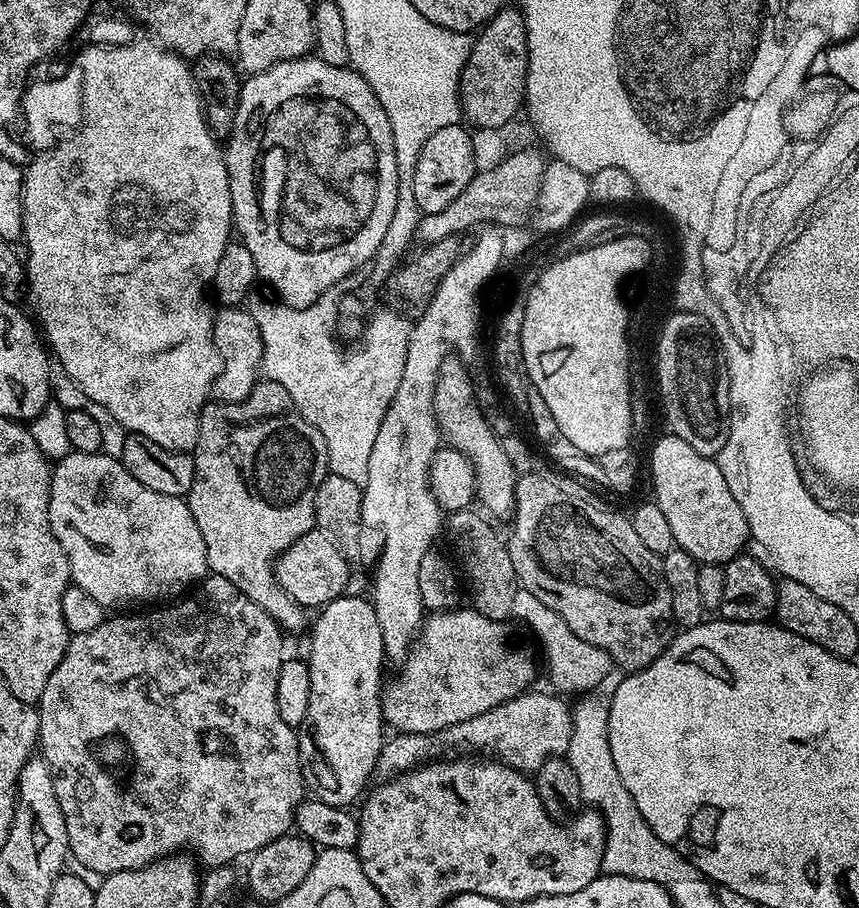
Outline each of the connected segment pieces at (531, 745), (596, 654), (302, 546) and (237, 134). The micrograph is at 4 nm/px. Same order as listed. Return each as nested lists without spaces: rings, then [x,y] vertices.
[[[525,690],[513,700],[494,706],[494,710],[478,714],[478,718],[458,722],[437,732],[427,732],[424,736],[401,732],[393,735],[393,740],[392,737],[385,739],[376,763],[375,775],[380,778],[391,778],[412,768],[421,767],[422,762],[432,762],[449,754],[484,753],[491,754],[505,768],[534,774],[543,766],[545,760],[560,758],[567,753],[572,733],[572,708],[564,701],[567,699],[551,691],[532,691]]]
[[[518,589],[514,594],[514,601],[512,603],[512,616],[513,619],[524,622],[544,643],[544,652],[546,654],[546,666],[548,668],[548,676],[553,684],[551,687],[560,694],[568,694],[564,692],[576,692],[575,694],[583,694],[593,689],[594,686],[598,686],[602,682],[603,678],[609,673],[612,667],[614,667],[612,659],[606,654],[604,650],[599,650],[598,647],[592,646],[592,644],[585,642],[578,635],[574,634],[570,626],[567,626],[563,621],[560,614],[554,613],[554,610],[548,606],[543,605],[538,598],[535,598],[534,594],[530,594],[529,591],[524,589]]]
[[[314,527],[276,559],[276,583],[287,596],[294,598],[294,602],[306,610],[316,610],[349,591],[348,568],[350,562],[340,552],[338,545],[321,528]]]
[[[309,54],[302,58],[298,58],[297,60],[287,60],[281,64],[274,64],[270,66],[269,69],[266,69],[265,72],[256,75],[249,75],[240,85],[240,101],[236,107],[234,126],[226,137],[224,160],[228,163],[228,181],[230,182],[230,194],[232,195],[232,218],[235,231],[238,233],[238,236],[240,232],[239,239],[246,246],[246,250],[250,250],[250,254],[254,254],[254,266],[256,267],[257,277],[259,277],[261,281],[265,280],[265,282],[276,291],[273,293],[290,306],[294,306],[295,308],[305,308],[306,306],[310,306],[326,290],[340,286],[340,283],[342,283],[351,272],[357,271],[356,273],[359,273],[361,269],[369,263],[369,260],[371,260],[375,251],[378,250],[378,246],[381,245],[382,240],[386,235],[386,230],[389,229],[395,203],[398,201],[398,168],[395,165],[394,137],[391,133],[390,119],[386,118],[386,110],[382,110],[382,102],[378,102],[374,90],[370,90],[368,83],[365,82],[359,73],[353,71],[351,67],[339,68],[338,66],[330,66],[326,62],[322,62],[319,56]]]

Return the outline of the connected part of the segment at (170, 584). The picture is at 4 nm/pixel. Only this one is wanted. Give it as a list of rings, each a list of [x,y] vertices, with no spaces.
[[[71,451],[55,461],[48,517],[54,538],[58,538],[68,559],[71,583],[90,594],[106,610],[127,609],[124,607],[131,600],[160,600],[175,592],[187,593],[209,575],[206,542],[202,542],[202,530],[198,530],[198,522],[190,514],[187,499],[148,489],[115,456],[106,456],[101,451]]]

